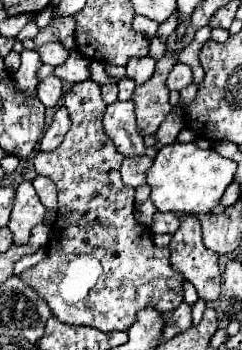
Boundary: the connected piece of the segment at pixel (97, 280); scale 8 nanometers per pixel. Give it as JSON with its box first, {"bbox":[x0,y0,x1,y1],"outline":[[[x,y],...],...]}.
{"bbox":[20,80,186,332],"outline":[[[90,80],[74,84],[64,96],[64,106],[72,120],[72,128],[68,130],[64,142],[54,152],[36,152],[34,156],[36,172],[54,180],[58,188],[58,216],[50,230],[46,258],[24,270],[20,278],[48,302],[52,314],[66,324],[94,326],[108,332],[128,330],[136,312],[146,306],[154,306],[164,314],[178,308],[178,304],[184,302],[182,284],[186,278],[180,272],[174,272],[170,264],[170,250],[166,246],[156,248],[150,228],[138,224],[134,218],[134,188],[128,188],[120,176],[120,164],[124,158],[102,128],[106,104],[100,96],[100,86]]]}

